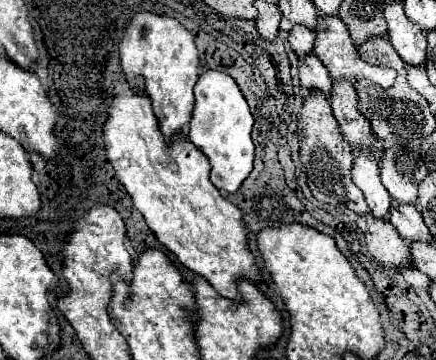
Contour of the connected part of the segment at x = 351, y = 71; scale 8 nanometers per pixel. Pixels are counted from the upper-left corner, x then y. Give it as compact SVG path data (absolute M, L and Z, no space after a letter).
M325 16L327 20L327 30L315 30L317 32L317 44L315 44L315 50L313 54L325 64L325 68L329 70L331 78L333 80L351 80L355 82L357 78L365 78L381 88L389 88L393 86L393 78L395 78L395 72L393 70L385 70L385 68L377 68L373 64L367 64L361 60L361 56L357 54L357 46L355 42L351 40L351 34L349 34L349 28L337 18L337 16Z

